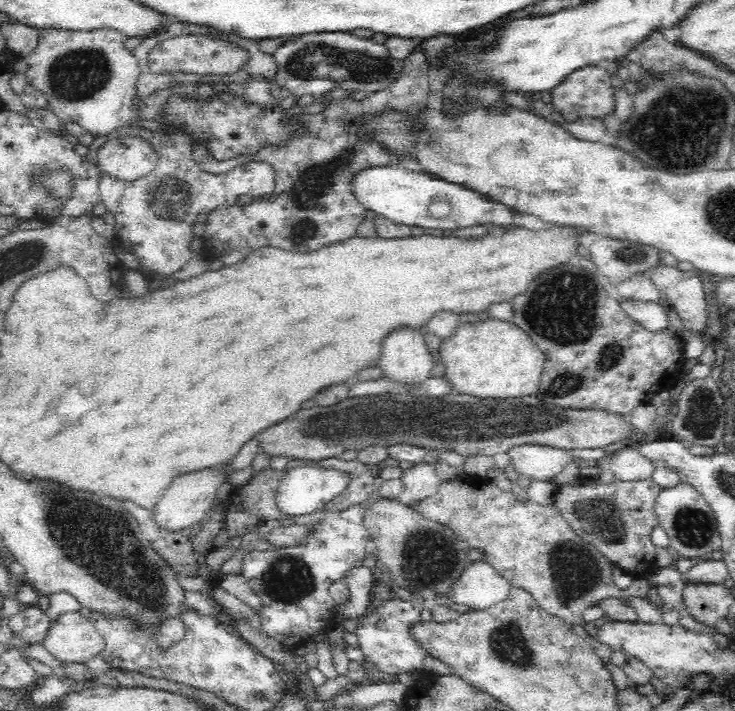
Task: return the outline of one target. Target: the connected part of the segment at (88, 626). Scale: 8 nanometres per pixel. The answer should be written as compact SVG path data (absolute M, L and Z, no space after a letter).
M78 611L64 612L51 621L42 646L60 662L85 664L92 656L100 654L104 640L90 619Z

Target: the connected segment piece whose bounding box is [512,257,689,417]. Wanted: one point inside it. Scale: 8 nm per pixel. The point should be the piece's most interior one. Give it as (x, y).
(598, 357)

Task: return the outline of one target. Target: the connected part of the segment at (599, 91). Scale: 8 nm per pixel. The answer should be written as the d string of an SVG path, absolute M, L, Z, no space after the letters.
M596 65L582 66L571 72L552 90L552 104L554 114L562 114L565 123L574 122L580 117L600 117L614 113L614 87L611 86L608 71Z

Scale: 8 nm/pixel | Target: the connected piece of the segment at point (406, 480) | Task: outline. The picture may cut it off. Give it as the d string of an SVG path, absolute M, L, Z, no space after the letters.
M425 461L414 465L411 469L406 469L401 479L404 489L396 500L410 508L433 496L443 481L438 477L435 465Z

